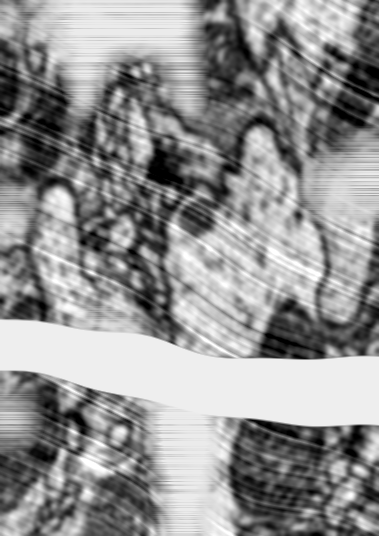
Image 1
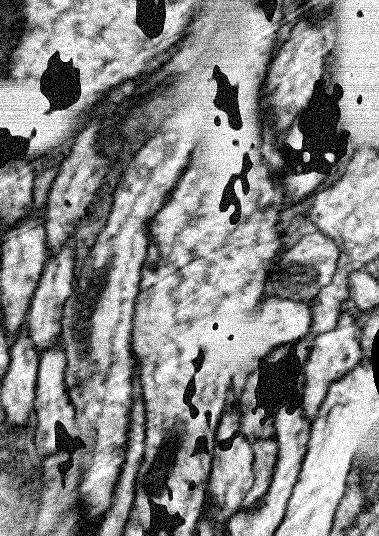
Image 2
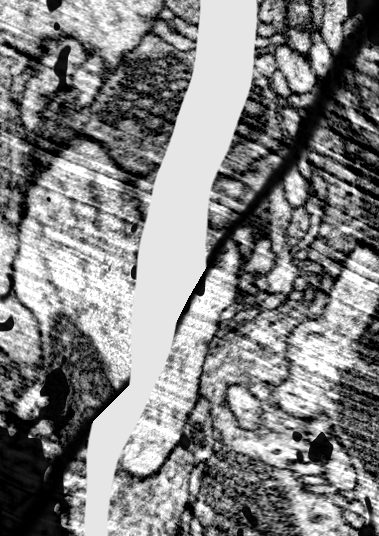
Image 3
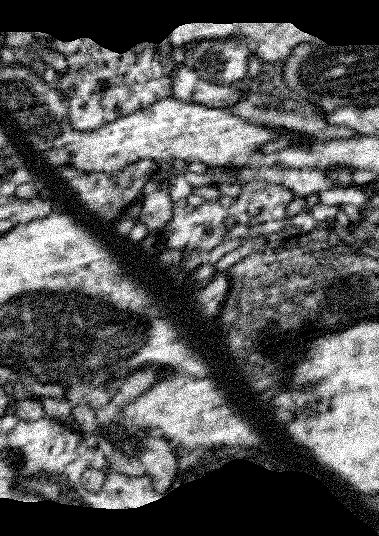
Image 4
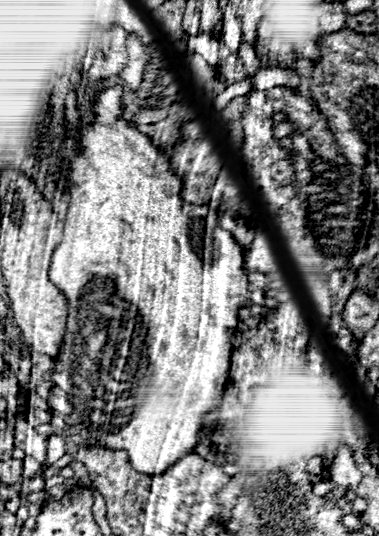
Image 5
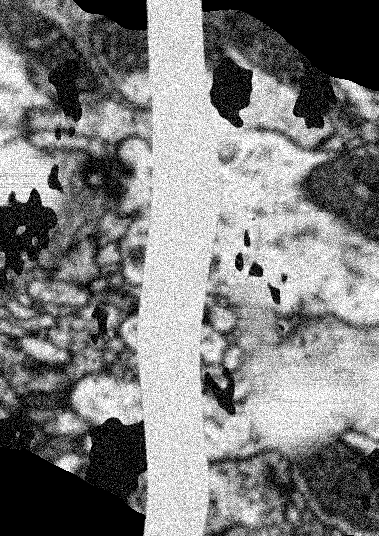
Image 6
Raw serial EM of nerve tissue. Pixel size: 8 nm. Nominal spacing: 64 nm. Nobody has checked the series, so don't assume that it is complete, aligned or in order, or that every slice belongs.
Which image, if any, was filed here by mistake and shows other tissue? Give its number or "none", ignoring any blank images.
2

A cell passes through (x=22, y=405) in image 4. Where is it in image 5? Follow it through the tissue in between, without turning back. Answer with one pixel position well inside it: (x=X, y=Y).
(x=55, y=449)

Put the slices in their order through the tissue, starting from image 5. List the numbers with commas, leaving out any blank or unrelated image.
5, 3, 1, 6, 4

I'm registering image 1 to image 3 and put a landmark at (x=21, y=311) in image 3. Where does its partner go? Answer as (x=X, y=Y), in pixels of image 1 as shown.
(x=327, y=285)

